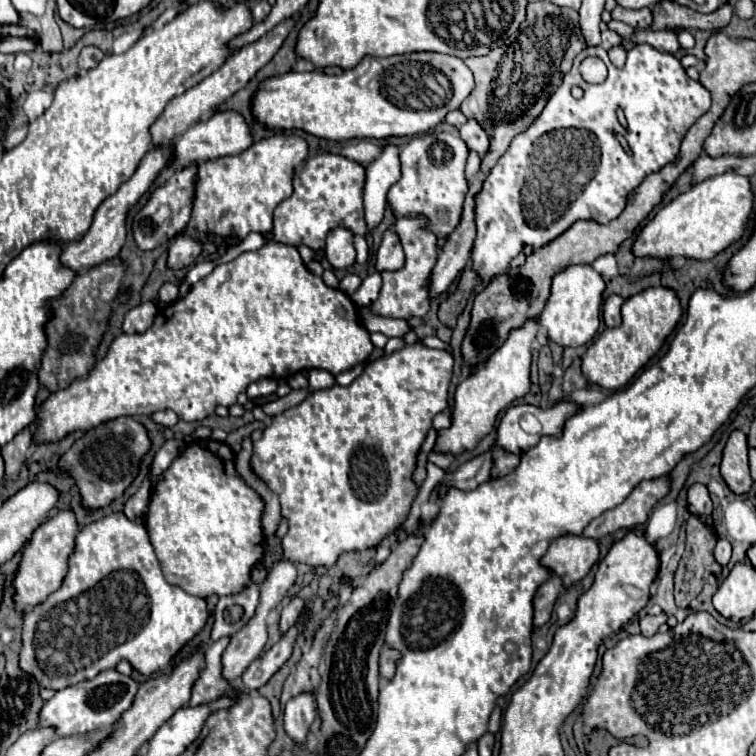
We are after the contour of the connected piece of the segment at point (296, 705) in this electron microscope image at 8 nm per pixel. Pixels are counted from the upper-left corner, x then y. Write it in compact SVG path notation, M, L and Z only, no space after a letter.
M302 693L290 703L286 703L284 709L284 731L292 737L292 741L304 749L306 745L306 733L312 721L316 719L316 703L310 693Z

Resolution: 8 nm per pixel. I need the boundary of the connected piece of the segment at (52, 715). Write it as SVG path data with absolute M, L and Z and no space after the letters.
M116 669L102 671L94 679L70 685L58 691L50 701L46 701L40 713L40 725L54 725L60 737L90 733L98 727L112 727L114 723L118 723L122 713L130 709L136 691L138 683L130 675L122 675Z

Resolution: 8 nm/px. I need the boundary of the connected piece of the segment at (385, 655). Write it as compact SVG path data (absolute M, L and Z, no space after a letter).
M388 647L382 649L382 653L380 653L380 677L382 679L390 679L394 675L394 663L398 657L400 657L398 651L392 651Z

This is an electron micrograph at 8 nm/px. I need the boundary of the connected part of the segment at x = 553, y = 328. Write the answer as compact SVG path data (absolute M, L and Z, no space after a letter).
M570 265L560 271L552 281L552 293L540 313L540 325L548 331L548 337L560 347L580 347L588 343L600 327L600 307L602 307L602 277L588 265Z

